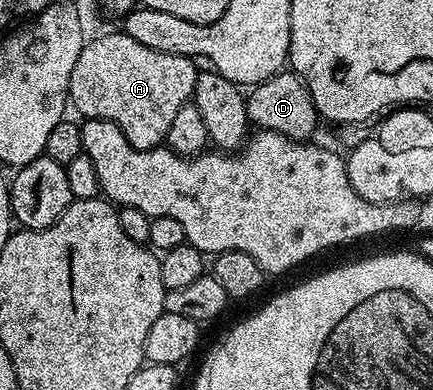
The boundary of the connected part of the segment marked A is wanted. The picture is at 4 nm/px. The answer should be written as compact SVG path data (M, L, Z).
M121 31L106 33L95 41L87 40L80 51L80 59L76 59L76 67L72 67L70 80L69 104L82 112L83 118L95 117L116 123L120 131L137 149L156 149L165 142L168 127L172 127L172 119L176 111L184 107L194 96L199 66L188 57L168 55L160 51L152 51L152 47L144 47L144 43L136 43L128 34Z

